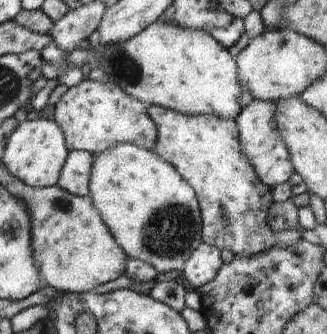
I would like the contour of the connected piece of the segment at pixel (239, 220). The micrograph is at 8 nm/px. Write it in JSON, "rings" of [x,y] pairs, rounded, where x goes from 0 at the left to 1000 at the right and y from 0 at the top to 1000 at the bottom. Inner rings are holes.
{"rings":[[[459,317],[459,344],[483,380],[474,455],[520,482],[566,539],[584,539],[618,647],[618,719],[664,743],[700,746],[719,763],[789,763],[832,743],[896,737],[927,713],[914,686],[844,692],[817,665],[817,638],[835,605],[829,563],[804,551],[777,494],[755,479],[737,440],[737,398],[725,395],[713,356],[679,356],[657,344],[569,344],[520,323]]]}

